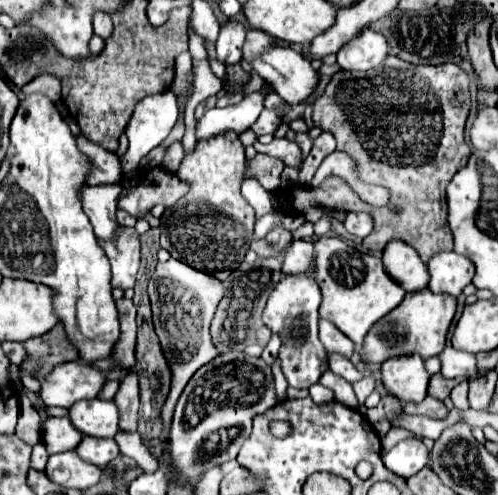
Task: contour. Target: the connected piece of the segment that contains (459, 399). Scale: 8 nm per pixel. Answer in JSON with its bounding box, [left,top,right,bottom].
[451,382,469,410]

